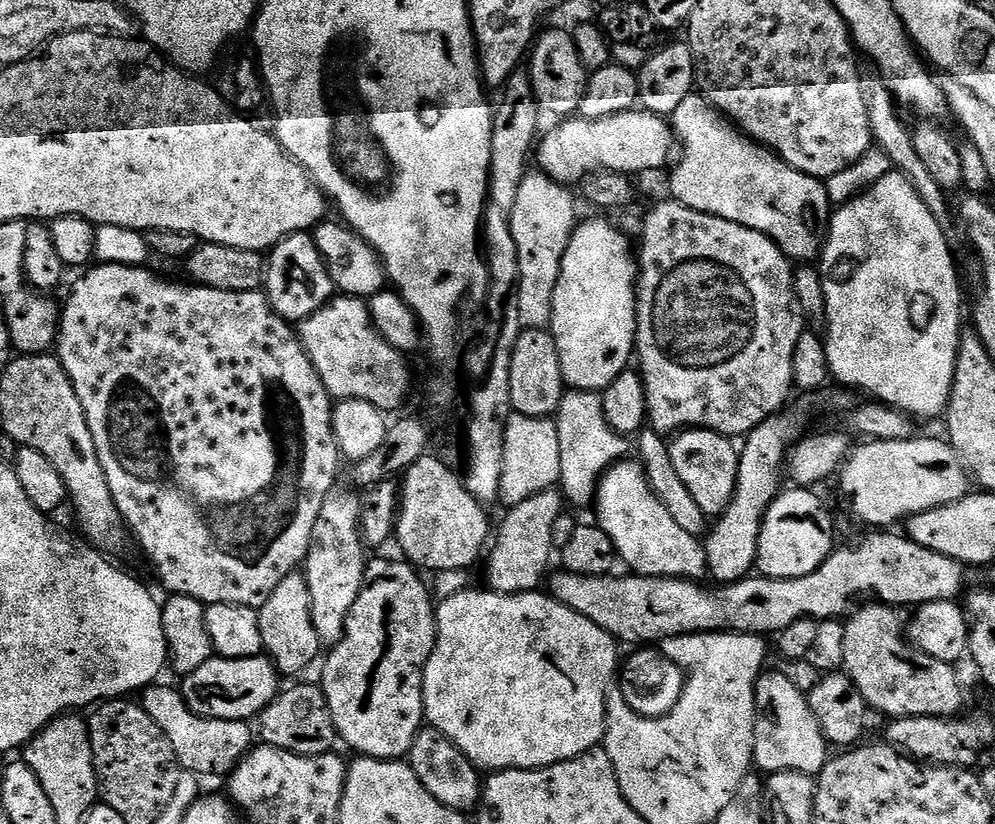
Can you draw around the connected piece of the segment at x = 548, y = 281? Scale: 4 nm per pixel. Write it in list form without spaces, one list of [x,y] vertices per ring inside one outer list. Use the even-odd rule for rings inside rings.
[[[529,174],[524,177],[512,215],[512,233],[514,242],[518,242],[520,259],[520,322],[525,329],[537,327],[538,322],[551,321],[552,295],[560,277],[564,255],[572,240],[572,233],[578,227],[573,189],[549,178],[541,179],[541,184],[536,184],[534,176]]]

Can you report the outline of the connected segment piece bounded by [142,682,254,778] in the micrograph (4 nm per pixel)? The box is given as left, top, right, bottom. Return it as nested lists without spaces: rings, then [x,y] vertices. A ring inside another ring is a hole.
[[[157,682],[142,692],[142,703],[146,714],[158,722],[162,734],[174,746],[181,769],[197,778],[204,776],[227,777],[240,765],[241,760],[254,747],[254,728],[247,720],[223,720],[213,716],[199,716],[192,712],[183,691],[167,688],[164,682]],[[252,727],[252,728],[251,728]]]

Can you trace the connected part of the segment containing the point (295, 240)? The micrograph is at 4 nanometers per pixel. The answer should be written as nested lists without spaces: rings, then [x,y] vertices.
[[[311,231],[290,234],[285,240],[278,241],[276,247],[267,253],[262,288],[272,309],[289,322],[310,318],[325,308],[338,292]]]

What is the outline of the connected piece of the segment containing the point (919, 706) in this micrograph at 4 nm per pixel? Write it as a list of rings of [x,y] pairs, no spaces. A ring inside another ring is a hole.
[[[864,602],[859,605],[847,617],[844,629],[846,630],[846,658],[844,659],[843,671],[847,672],[858,690],[862,694],[862,698],[868,703],[869,709],[885,712],[885,717],[899,718],[901,716],[958,716],[965,711],[964,708],[964,688],[960,685],[960,676],[955,672],[953,665],[947,660],[939,660],[930,654],[926,654],[912,643],[911,639],[906,635],[906,629],[909,627],[910,620],[906,615],[905,609],[895,604],[881,604],[879,602]]]

